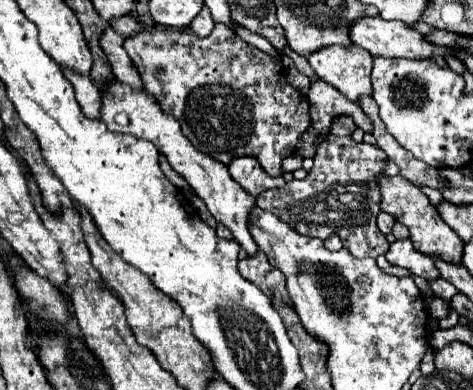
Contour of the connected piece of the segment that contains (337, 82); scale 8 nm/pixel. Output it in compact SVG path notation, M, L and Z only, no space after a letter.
M333 46L309 56L307 60L321 80L335 86L351 102L357 102L361 94L373 96L371 88L373 56L363 48Z

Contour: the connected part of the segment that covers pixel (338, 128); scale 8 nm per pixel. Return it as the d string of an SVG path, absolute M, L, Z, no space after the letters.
M341 114L341 116L337 116L337 120L333 120L333 124L331 124L331 134L337 134L337 136L351 136L353 132L355 132L355 122L353 122L353 118L351 116L347 116L347 114Z

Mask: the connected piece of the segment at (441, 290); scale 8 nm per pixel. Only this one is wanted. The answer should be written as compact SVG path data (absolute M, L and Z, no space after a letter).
M439 278L437 282L433 282L435 286L433 286L433 296L439 296L439 298L445 298L445 300L449 300L457 290L455 290L455 286L453 284L449 284L447 280L443 280L443 278Z

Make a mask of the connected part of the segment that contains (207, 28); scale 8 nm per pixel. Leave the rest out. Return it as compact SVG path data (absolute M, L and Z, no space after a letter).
M203 8L203 10L201 10L201 16L197 16L197 20L193 20L191 30L193 30L199 38L205 38L205 36L211 34L213 26L215 26L215 24L213 24L213 20L211 20L209 8Z

